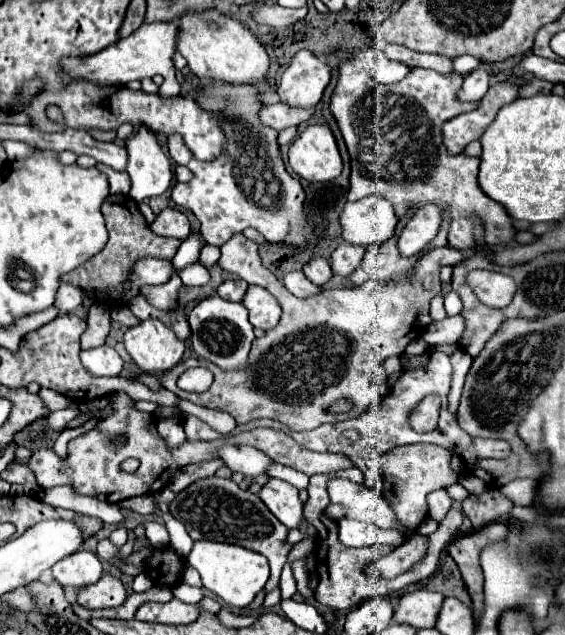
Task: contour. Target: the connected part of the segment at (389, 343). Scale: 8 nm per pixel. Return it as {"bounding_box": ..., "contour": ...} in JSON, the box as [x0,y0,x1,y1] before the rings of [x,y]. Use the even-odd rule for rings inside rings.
{"bounding_box":[157,233,465,431],"contour":[[[243,233],[231,235],[231,239],[219,249],[219,265],[247,283],[267,289],[281,303],[283,315],[275,329],[269,329],[261,339],[253,341],[247,369],[223,371],[221,367],[207,363],[215,381],[205,393],[185,393],[177,387],[179,375],[191,367],[199,367],[199,359],[187,359],[179,363],[179,367],[173,367],[157,377],[161,385],[177,397],[209,409],[225,411],[233,415],[239,425],[271,417],[285,423],[291,431],[309,431],[323,423],[353,419],[371,409],[389,389],[383,361],[389,355],[401,355],[405,345],[411,339],[421,337],[423,329],[431,321],[429,301],[441,293],[441,267],[457,265],[465,259],[459,249],[437,247],[427,251],[415,263],[411,275],[401,281],[381,283],[367,279],[361,287],[329,289],[315,297],[297,299],[275,279],[271,271],[261,265],[257,243],[249,241]],[[343,397],[353,403],[353,409],[341,415],[329,413],[329,407]]]}

